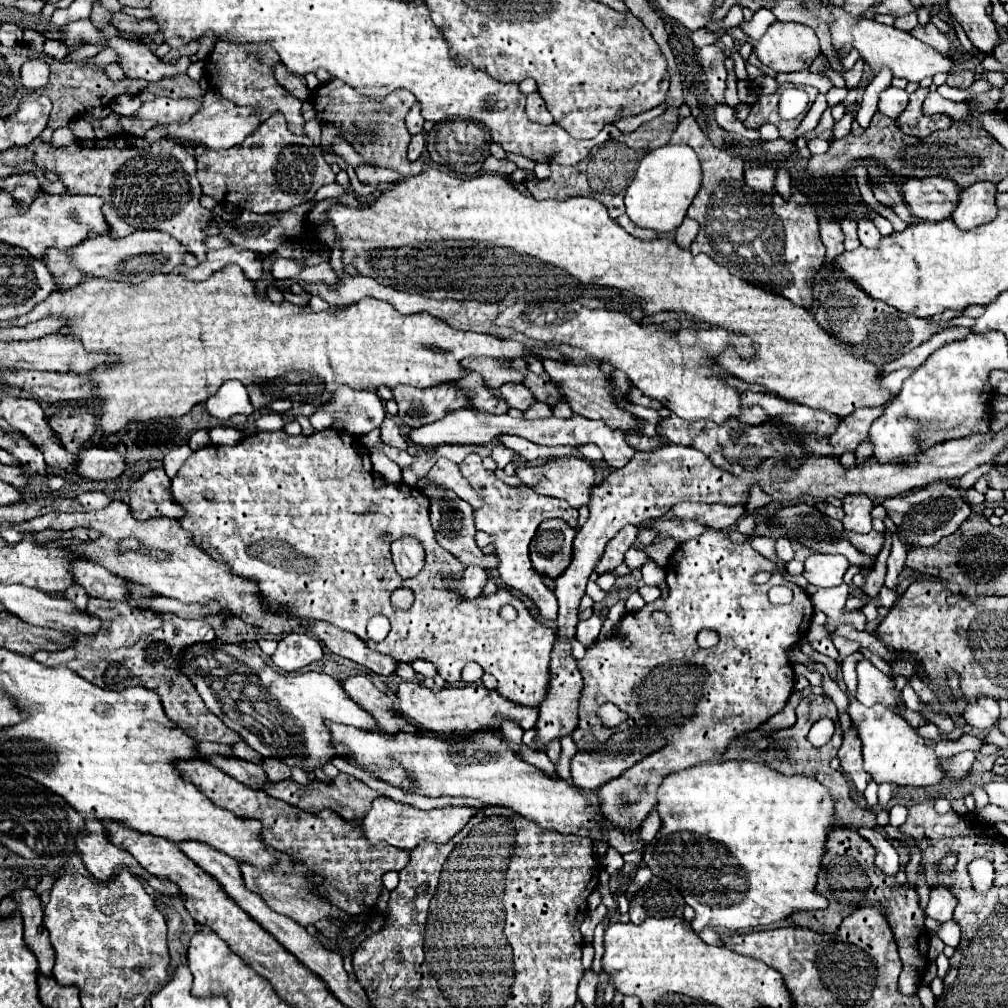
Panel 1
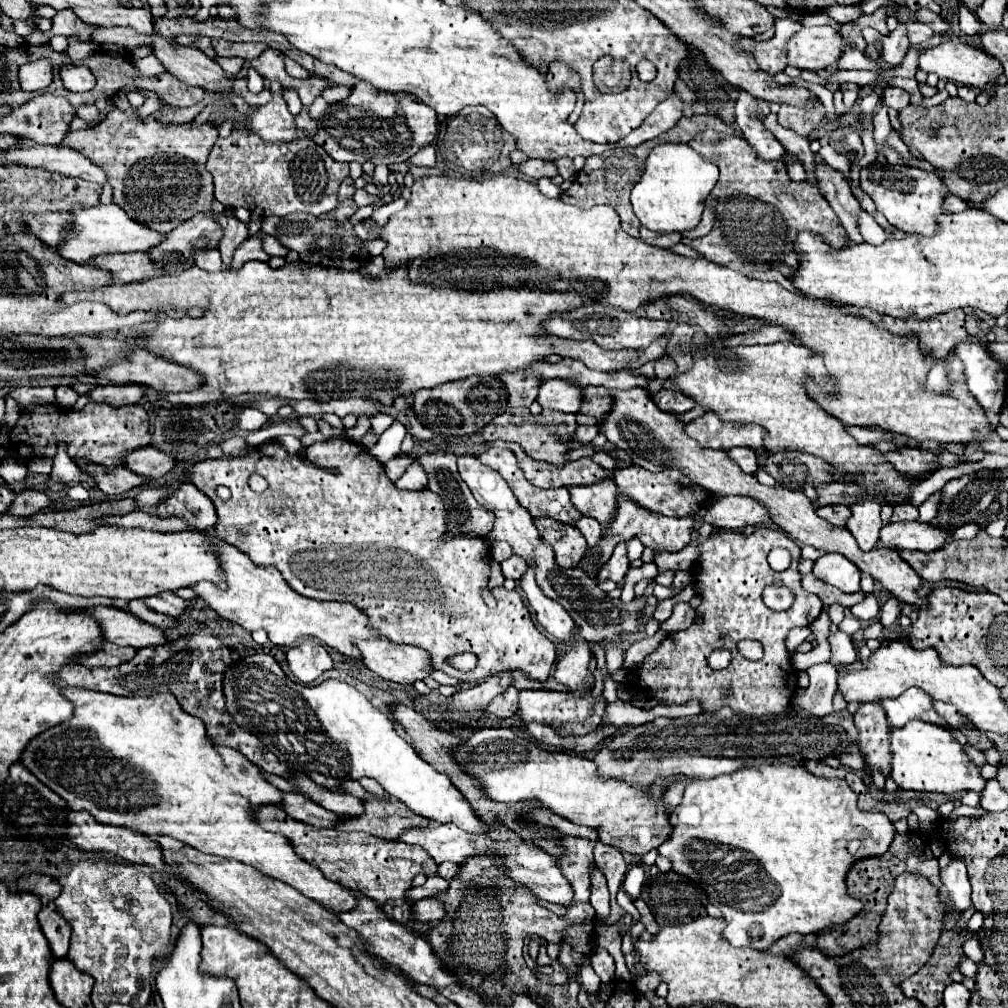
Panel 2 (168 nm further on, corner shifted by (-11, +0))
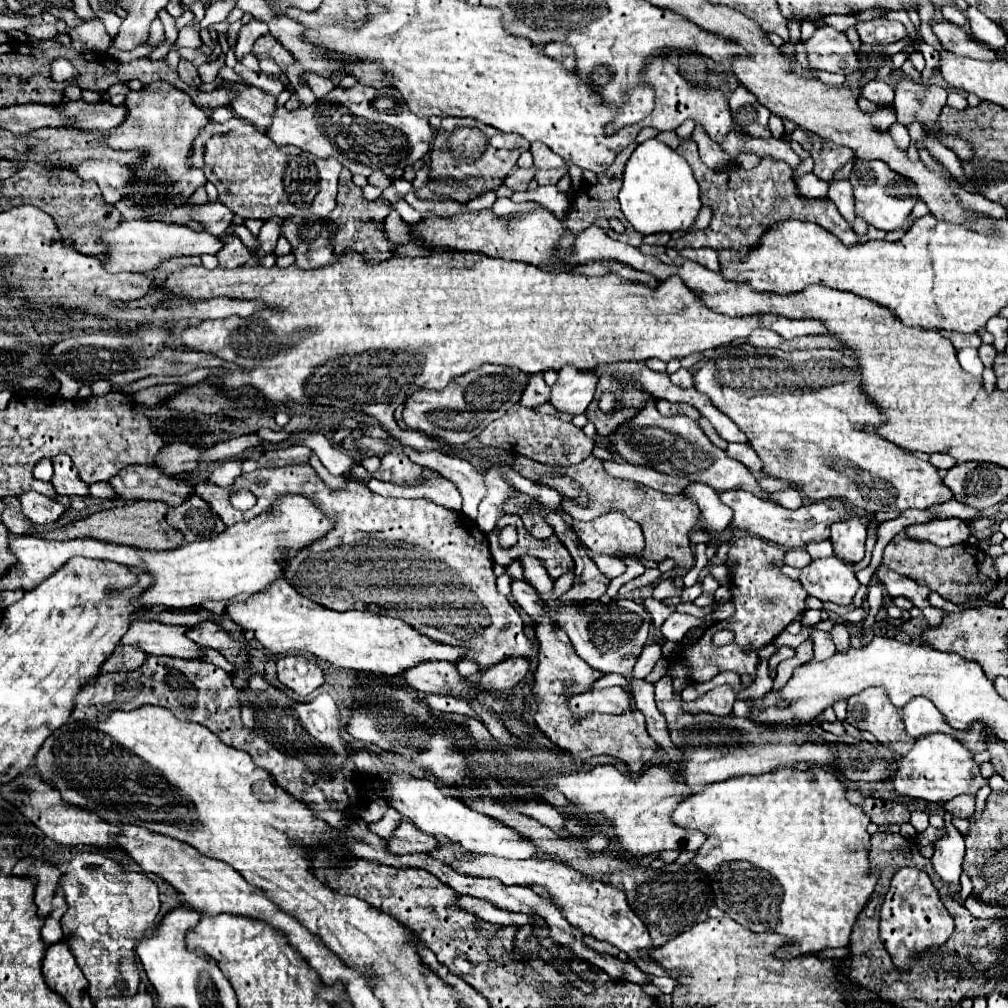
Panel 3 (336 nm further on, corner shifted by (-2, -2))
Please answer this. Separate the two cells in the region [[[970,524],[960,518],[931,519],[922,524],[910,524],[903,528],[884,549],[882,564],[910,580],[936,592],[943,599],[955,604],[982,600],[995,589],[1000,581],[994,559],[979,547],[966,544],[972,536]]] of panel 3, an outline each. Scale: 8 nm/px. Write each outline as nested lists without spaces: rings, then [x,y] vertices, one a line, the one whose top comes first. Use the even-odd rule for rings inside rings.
[[[960,518],[931,519],[922,524],[910,524],[903,534],[918,542],[927,542],[940,548],[953,547],[972,536],[970,524]]]
[[[898,533],[884,549],[882,564],[910,580],[923,585],[931,592],[936,592],[943,599],[955,604],[963,604],[972,600],[982,600],[995,589],[1000,581],[994,559],[979,547],[971,547],[966,542],[953,547],[940,548],[927,542],[918,542]]]

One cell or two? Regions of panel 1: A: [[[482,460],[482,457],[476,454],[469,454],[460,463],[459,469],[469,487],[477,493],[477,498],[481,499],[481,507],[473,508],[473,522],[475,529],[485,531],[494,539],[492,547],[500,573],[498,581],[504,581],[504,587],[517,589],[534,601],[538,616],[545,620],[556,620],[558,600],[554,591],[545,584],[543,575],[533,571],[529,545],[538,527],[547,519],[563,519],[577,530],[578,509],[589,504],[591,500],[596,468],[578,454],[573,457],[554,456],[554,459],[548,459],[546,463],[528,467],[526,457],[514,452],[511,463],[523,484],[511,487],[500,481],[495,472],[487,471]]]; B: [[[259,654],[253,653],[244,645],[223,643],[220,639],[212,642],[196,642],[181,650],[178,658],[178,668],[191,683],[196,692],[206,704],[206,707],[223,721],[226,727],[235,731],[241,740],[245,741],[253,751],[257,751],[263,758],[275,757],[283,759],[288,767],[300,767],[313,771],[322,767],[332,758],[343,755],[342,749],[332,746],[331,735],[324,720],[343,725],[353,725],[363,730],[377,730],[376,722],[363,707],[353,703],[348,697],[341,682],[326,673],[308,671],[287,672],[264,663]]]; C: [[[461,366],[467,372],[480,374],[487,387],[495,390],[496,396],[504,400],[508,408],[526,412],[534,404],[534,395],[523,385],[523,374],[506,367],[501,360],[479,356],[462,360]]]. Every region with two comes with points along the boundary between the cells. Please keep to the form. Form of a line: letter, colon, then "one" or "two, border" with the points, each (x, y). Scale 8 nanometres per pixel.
A: two, border (523, 484), (528, 484), (542, 494), (563, 498), (577, 509)
B: one
C: two, border (522, 382), (503, 382), (494, 389)

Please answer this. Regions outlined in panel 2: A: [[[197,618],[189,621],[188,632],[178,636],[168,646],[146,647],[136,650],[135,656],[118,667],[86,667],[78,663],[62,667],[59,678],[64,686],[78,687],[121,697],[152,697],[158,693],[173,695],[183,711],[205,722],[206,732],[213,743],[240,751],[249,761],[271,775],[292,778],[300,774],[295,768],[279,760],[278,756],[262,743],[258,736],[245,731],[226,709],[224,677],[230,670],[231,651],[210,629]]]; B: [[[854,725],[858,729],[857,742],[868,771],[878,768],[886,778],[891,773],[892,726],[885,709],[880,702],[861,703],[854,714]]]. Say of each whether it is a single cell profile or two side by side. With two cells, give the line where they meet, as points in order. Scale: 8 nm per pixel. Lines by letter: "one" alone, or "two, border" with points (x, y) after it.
A: one
B: one

